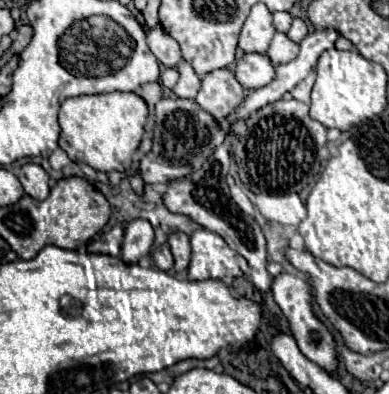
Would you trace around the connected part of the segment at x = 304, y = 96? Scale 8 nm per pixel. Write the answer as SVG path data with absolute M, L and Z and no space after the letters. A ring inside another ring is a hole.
M312 70L300 84L296 84L296 86L290 90L292 98L310 104L310 90L312 90L312 86L314 86L314 80L316 80L316 72Z

